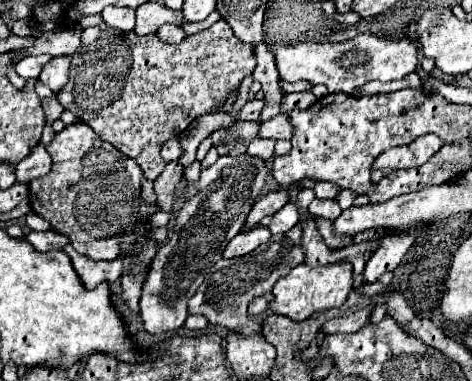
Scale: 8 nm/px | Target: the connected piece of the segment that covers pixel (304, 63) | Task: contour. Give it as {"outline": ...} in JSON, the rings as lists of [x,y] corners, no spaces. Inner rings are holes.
{"outline":[[[371,33],[357,35],[355,39],[343,41],[343,43],[315,43],[315,41],[303,41],[295,45],[285,47],[273,47],[271,49],[277,61],[279,77],[283,81],[311,81],[313,85],[325,85],[329,93],[351,93],[355,87],[367,83],[367,81],[393,81],[401,79],[415,71],[419,59],[417,59],[417,47],[411,45],[409,39],[383,39]]]}

